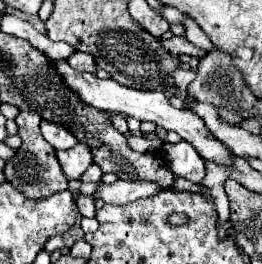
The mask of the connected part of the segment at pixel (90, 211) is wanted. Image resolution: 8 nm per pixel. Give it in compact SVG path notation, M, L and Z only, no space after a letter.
M77 194L77 208L81 216L93 218L95 216L95 204L93 204L93 196L85 196L85 194Z

